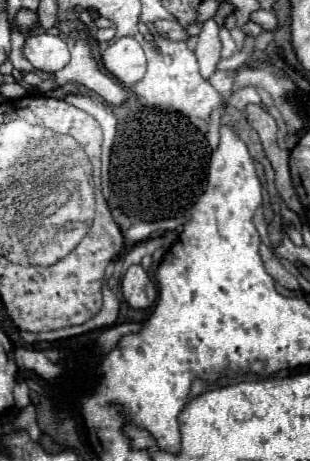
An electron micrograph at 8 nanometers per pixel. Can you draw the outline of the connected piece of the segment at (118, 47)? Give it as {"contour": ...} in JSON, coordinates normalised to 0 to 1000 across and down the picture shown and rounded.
{"contour":[[[390,80],[332,111],[332,141],[358,154],[397,184],[423,189],[461,171],[474,154],[468,111],[429,80]]]}

